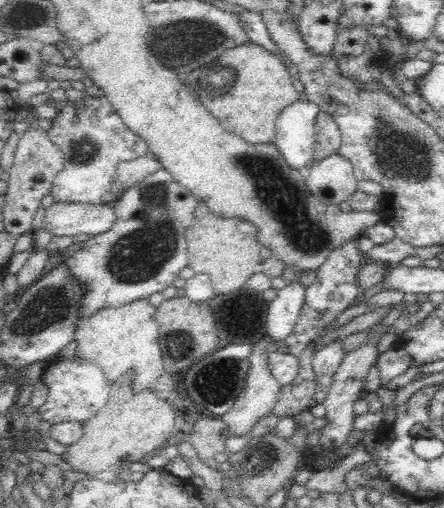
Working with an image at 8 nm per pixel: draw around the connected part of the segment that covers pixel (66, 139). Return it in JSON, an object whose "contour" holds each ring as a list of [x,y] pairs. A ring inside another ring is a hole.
{"contour":[[[87,95],[75,102],[68,101],[46,131],[64,154],[63,168],[57,173],[50,190],[57,202],[111,204],[125,190],[117,165],[149,153],[147,141],[127,128],[105,95]]]}

